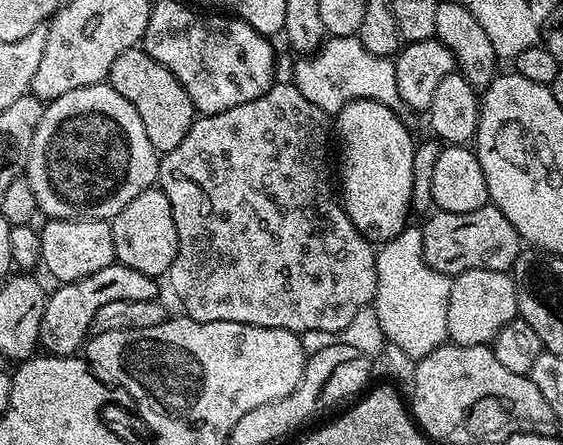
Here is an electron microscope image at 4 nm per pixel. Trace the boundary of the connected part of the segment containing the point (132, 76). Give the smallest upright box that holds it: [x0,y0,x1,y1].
[107,46,197,153]

